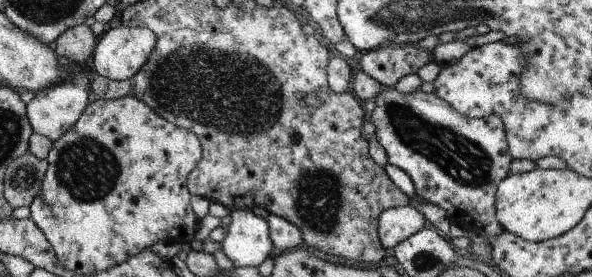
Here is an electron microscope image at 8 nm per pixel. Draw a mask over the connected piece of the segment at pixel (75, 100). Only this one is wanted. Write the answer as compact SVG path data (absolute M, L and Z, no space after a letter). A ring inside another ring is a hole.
M84 75L73 76L70 80L39 90L25 105L26 116L32 132L49 138L51 142L65 134L75 121L81 116L83 109L89 102L90 83Z

